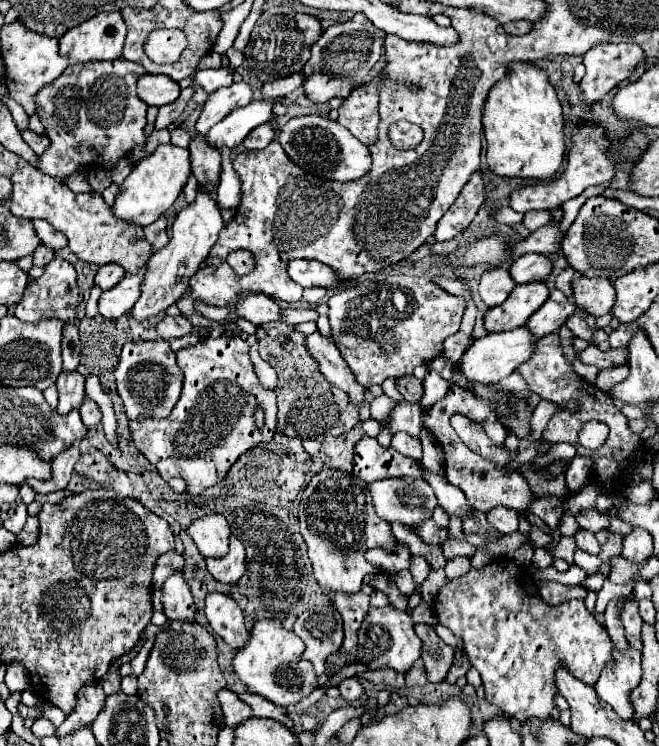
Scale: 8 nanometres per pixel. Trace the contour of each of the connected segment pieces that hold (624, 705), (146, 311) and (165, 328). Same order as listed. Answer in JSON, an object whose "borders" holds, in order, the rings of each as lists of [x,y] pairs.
{"borders":[[[[613,651],[613,661],[603,669],[595,691],[601,701],[609,703],[619,719],[633,719],[633,705],[629,693],[641,681],[641,651]]],[[[199,191],[197,199],[191,205],[187,205],[173,221],[169,245],[151,255],[147,263],[149,269],[145,273],[145,281],[141,283],[141,297],[137,299],[129,315],[135,321],[145,321],[149,317],[163,313],[169,305],[173,305],[187,291],[189,279],[199,271],[199,265],[207,259],[211,247],[217,243],[221,229],[223,229],[223,219],[217,203],[209,195],[203,195]]],[[[177,315],[177,317],[165,317],[159,325],[157,325],[157,331],[163,339],[175,339],[175,337],[183,337],[183,335],[189,335],[193,333],[193,325],[189,323],[187,317],[183,315]]]]}

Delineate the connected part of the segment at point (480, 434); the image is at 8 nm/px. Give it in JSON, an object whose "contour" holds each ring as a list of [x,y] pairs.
{"contour":[[[453,415],[451,417],[451,425],[455,427],[457,435],[461,437],[461,441],[475,453],[487,457],[487,459],[495,459],[501,461],[505,457],[505,465],[509,463],[509,455],[503,447],[495,445],[487,433],[481,429],[481,425],[477,425],[475,421],[469,421],[465,415]]]}

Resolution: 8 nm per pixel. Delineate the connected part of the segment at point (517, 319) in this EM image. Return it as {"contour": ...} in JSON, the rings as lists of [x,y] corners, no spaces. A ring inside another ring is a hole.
{"contour":[[[545,283],[517,285],[503,305],[491,307],[485,313],[485,329],[489,333],[509,331],[525,325],[525,321],[547,301],[549,289]]]}

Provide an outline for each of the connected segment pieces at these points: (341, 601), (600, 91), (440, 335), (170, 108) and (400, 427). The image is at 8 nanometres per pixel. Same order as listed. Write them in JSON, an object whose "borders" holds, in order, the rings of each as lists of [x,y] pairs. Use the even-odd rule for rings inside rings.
{"borders":[[[[361,591],[361,593],[355,593],[355,595],[345,595],[345,593],[329,593],[329,597],[331,597],[333,605],[337,607],[337,611],[339,611],[339,613],[341,613],[341,617],[343,617],[345,639],[343,639],[341,651],[343,651],[343,653],[347,653],[347,655],[351,655],[351,661],[347,663],[347,665],[351,665],[351,663],[355,663],[355,651],[357,651],[357,631],[359,631],[359,625],[361,625],[361,621],[365,619],[365,615],[367,615],[367,611],[369,611],[369,595]]],[[[605,43],[589,49],[583,57],[587,73],[581,79],[585,103],[599,101],[617,83],[627,79],[643,57],[643,49],[637,43]]],[[[387,275],[383,281],[351,287],[335,293],[327,301],[329,305],[329,323],[333,329],[333,339],[341,357],[351,367],[355,379],[363,385],[381,385],[387,377],[403,377],[411,375],[417,365],[425,365],[443,353],[443,341],[459,331],[461,317],[465,311],[465,301],[461,297],[449,295],[441,287],[437,287],[427,277],[411,277],[411,275]]],[[[187,87],[187,89],[181,91],[181,95],[179,95],[177,101],[173,101],[173,103],[169,103],[165,107],[159,107],[159,115],[157,115],[157,121],[155,121],[155,129],[163,129],[163,127],[171,125],[173,121],[177,121],[181,117],[181,113],[185,111],[185,105],[191,99],[191,95],[193,95],[193,89]]],[[[405,400],[398,402],[393,408],[393,415],[391,415],[391,433],[397,433],[397,431],[405,431],[413,437],[419,437],[421,435],[421,414],[422,408],[418,403],[409,403]]]]}

